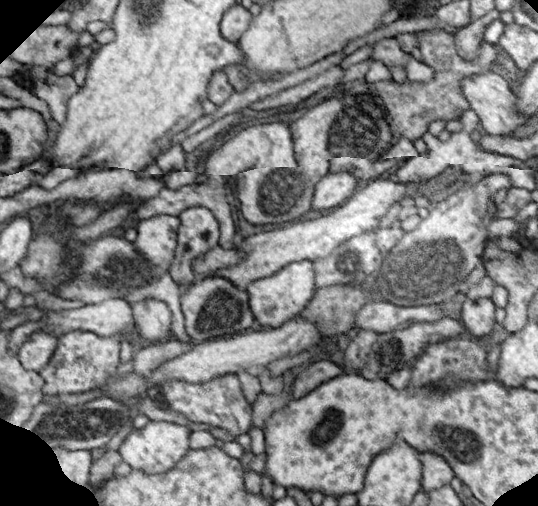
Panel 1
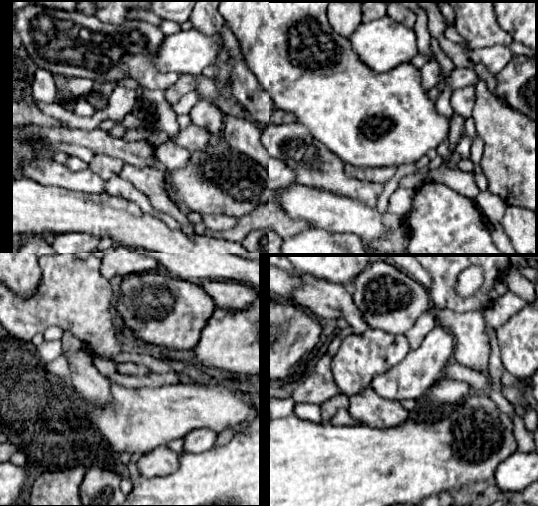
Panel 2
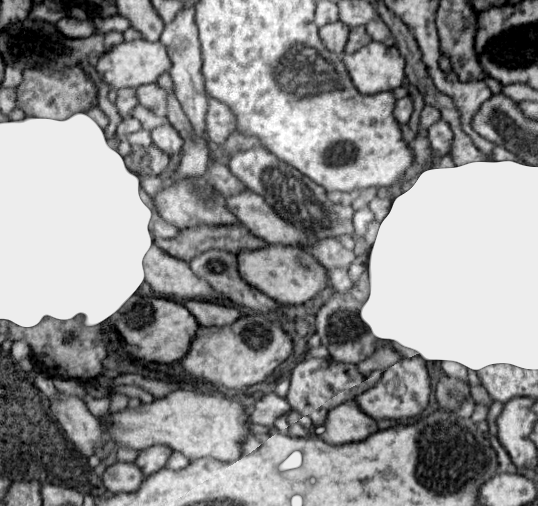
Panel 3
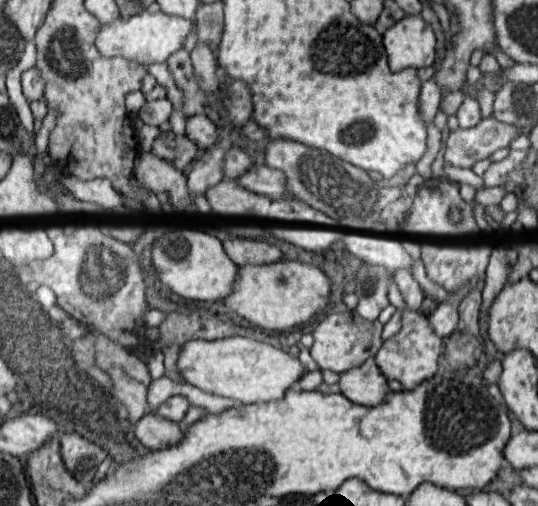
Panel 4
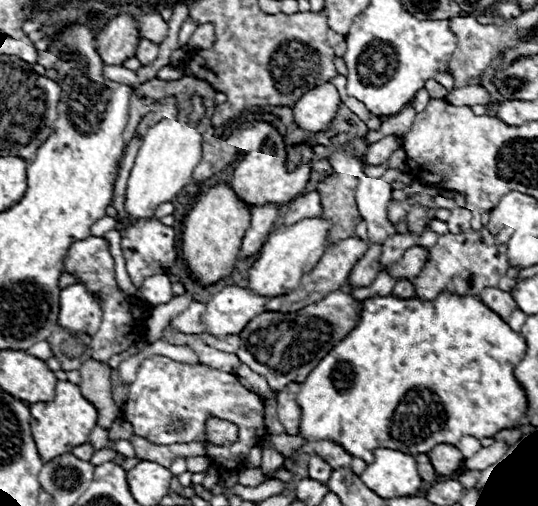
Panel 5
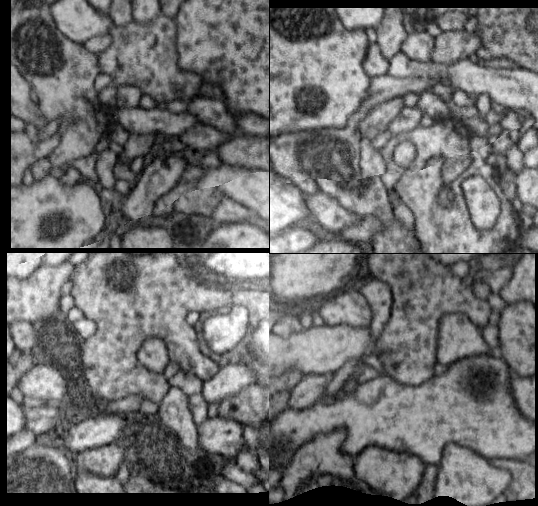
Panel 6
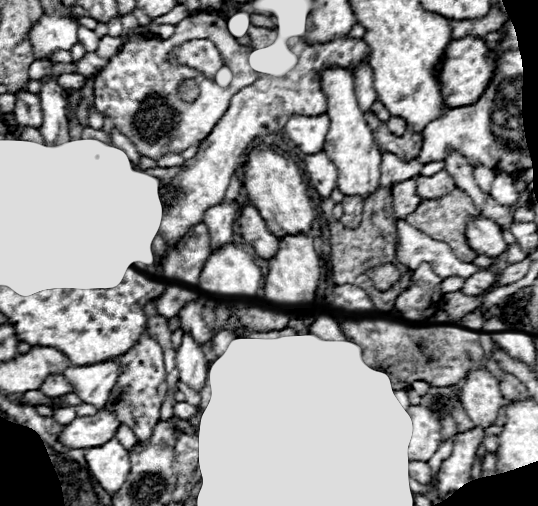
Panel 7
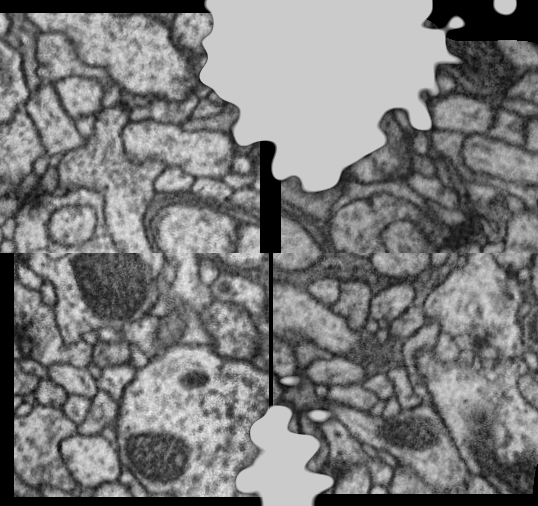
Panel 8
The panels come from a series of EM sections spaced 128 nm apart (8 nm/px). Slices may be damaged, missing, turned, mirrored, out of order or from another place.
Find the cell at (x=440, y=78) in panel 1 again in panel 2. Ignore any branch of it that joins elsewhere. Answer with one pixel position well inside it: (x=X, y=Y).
(x=73, y=294)

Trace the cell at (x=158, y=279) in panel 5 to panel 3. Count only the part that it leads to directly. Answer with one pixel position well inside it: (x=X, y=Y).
(x=345, y=326)

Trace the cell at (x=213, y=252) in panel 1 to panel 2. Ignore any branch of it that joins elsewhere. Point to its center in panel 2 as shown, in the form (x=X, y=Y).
(x=328, y=301)

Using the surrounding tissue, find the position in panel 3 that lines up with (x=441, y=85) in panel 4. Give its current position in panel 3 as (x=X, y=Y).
(x=412, y=103)

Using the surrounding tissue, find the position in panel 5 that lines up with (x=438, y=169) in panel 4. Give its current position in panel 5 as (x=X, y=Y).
(x=274, y=436)

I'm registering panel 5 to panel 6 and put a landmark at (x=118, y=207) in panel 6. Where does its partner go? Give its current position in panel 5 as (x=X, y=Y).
(x=350, y=127)

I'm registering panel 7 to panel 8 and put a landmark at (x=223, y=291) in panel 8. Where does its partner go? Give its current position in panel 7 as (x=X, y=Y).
(x=207, y=224)

